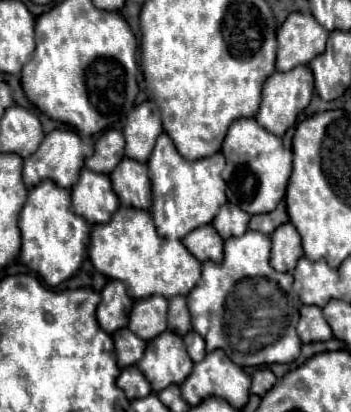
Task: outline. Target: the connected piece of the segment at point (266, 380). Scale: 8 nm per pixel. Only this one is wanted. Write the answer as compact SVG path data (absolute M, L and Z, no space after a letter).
M262 367L262 369L256 369L254 373L252 373L252 387L250 387L250 391L254 393L254 395L264 395L266 391L270 391L274 385L276 385L276 377L274 377L274 373L268 369L268 367Z

